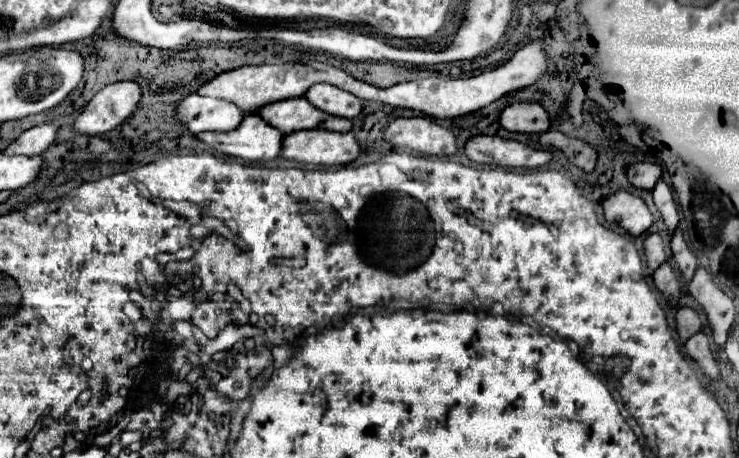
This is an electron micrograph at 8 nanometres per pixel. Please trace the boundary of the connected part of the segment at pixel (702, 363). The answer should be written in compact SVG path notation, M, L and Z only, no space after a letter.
M703 331L689 337L685 347L687 347L687 353L691 355L691 359L695 359L699 363L699 367L703 369L703 373L707 377L713 377L713 379L719 377L719 363L715 361L711 347L709 347L709 341L707 341L707 335Z

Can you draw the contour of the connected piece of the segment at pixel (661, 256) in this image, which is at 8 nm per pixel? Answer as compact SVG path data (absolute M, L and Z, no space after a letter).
M653 233L645 239L645 257L647 257L647 265L649 269L657 269L661 263L667 261L667 253L665 253L665 247L663 247L663 239L661 235Z

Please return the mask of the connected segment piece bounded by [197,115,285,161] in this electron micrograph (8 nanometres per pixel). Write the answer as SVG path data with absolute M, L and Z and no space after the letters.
M247 115L245 121L229 133L201 133L201 141L209 143L223 155L245 161L271 161L283 151L285 135L265 123L259 115Z

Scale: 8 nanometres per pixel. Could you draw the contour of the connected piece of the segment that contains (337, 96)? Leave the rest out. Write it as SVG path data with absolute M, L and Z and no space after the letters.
M329 83L313 85L305 93L305 97L309 97L309 103L317 105L317 109L321 109L329 115L335 115L335 117L353 119L363 109L363 101L359 97L355 97L353 93L347 93L335 85L329 85Z

